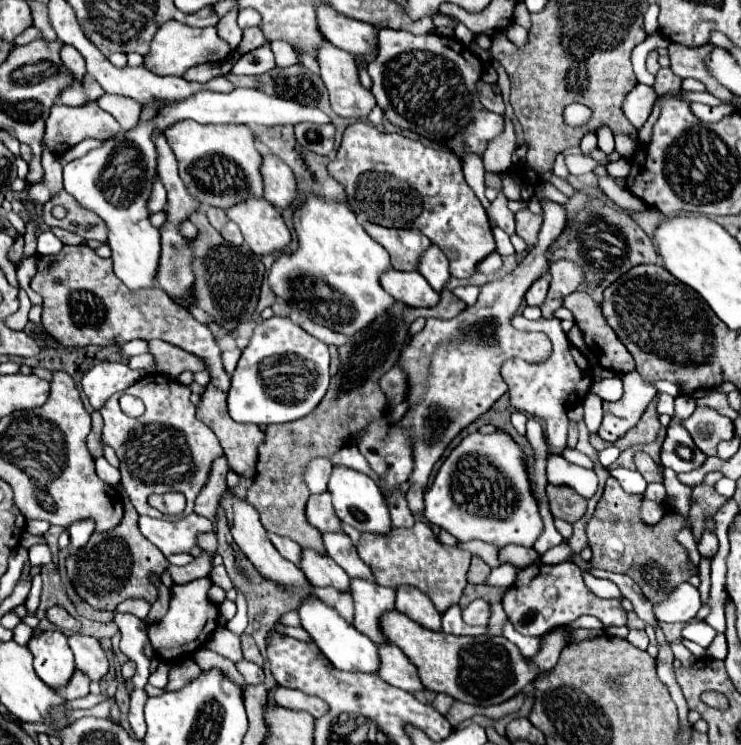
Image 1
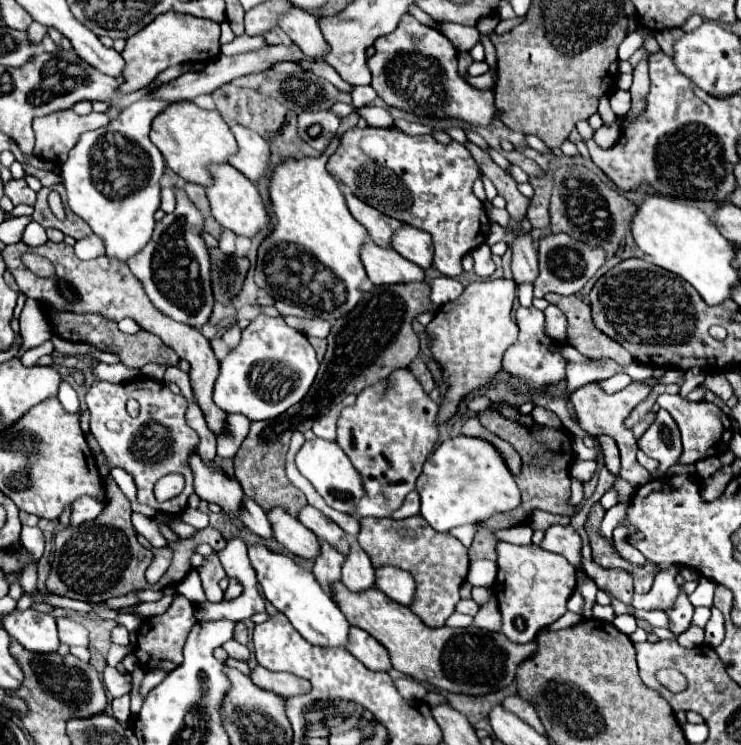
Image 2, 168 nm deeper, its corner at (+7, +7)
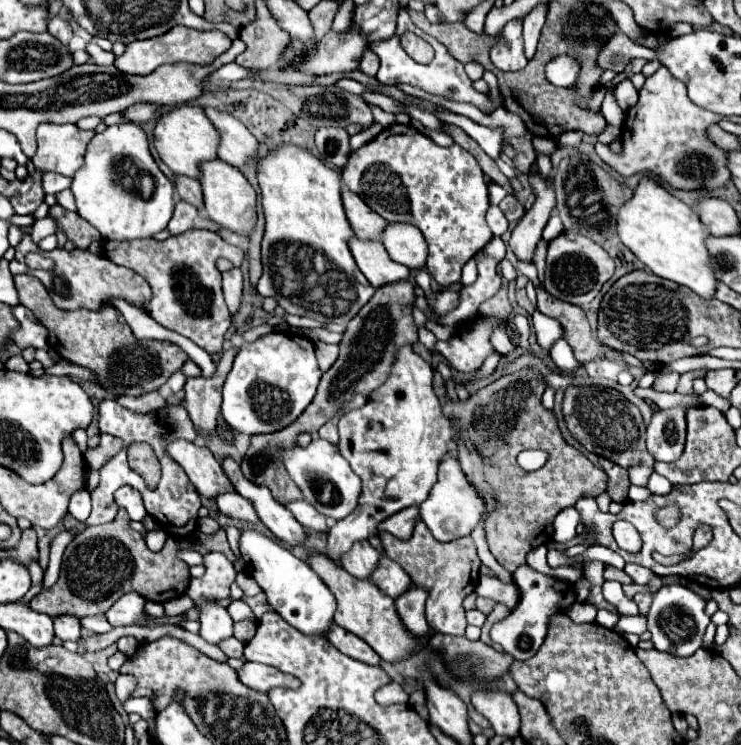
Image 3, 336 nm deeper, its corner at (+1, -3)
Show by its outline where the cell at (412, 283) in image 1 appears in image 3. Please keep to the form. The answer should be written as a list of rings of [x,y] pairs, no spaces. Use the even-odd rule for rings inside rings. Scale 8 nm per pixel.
[[[353,237],[349,241],[349,247],[361,273],[367,277],[367,281],[375,289],[387,283],[395,283],[395,281],[403,281],[411,277],[411,271],[407,267],[389,259],[387,249],[379,241],[361,241]]]

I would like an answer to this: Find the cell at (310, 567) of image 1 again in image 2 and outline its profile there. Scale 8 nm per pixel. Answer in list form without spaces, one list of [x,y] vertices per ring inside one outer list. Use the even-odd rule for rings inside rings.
[[[273,507],[267,511],[267,519],[273,527],[275,539],[287,547],[293,555],[315,559],[319,553],[319,541],[317,535],[307,529],[303,523],[299,523],[297,517],[289,515],[283,507]]]

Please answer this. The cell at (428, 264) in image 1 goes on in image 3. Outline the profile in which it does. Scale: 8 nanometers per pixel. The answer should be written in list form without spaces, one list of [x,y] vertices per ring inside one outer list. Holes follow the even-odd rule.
[[[389,223],[381,243],[385,245],[389,257],[413,271],[425,267],[427,261],[427,241],[421,231],[407,223]]]

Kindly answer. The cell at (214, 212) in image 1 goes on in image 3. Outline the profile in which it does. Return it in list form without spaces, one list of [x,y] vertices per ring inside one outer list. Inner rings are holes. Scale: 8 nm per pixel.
[[[177,175],[175,189],[177,189],[177,193],[179,193],[179,197],[181,197],[183,201],[191,203],[193,207],[197,207],[197,209],[203,213],[203,193],[201,193],[201,183],[199,183],[197,179]]]

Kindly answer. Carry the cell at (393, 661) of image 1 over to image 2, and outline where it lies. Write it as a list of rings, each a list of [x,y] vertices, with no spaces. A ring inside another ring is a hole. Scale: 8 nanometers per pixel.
[[[359,627],[349,629],[347,651],[373,671],[389,671],[391,669],[389,653],[385,653],[385,647]]]

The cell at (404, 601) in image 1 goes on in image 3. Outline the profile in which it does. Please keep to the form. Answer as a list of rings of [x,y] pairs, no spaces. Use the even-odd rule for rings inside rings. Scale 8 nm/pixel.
[[[381,557],[375,573],[371,575],[371,583],[375,583],[383,593],[387,593],[393,599],[397,599],[403,589],[411,589],[411,577],[403,571],[403,567],[385,557]]]

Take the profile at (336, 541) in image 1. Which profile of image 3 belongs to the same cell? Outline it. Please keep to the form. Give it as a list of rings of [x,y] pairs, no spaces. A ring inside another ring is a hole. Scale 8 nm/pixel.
[[[297,501],[297,503],[291,503],[287,505],[287,509],[293,513],[293,517],[307,529],[313,529],[317,533],[327,533],[329,531],[329,521],[327,517],[319,515],[315,511],[315,507],[311,507],[309,503],[305,501]]]

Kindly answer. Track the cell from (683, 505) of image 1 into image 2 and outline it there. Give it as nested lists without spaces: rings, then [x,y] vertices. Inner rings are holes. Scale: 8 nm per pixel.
[[[670,565],[665,573],[659,573],[655,577],[655,583],[653,583],[653,589],[649,593],[634,594],[633,601],[631,601],[631,607],[635,609],[645,609],[645,611],[651,611],[651,609],[665,609],[665,605],[673,605],[673,601],[677,599],[677,589],[685,589],[685,593],[693,593],[697,588],[699,581],[685,582],[683,587],[675,585],[676,572],[682,569],[681,565]]]

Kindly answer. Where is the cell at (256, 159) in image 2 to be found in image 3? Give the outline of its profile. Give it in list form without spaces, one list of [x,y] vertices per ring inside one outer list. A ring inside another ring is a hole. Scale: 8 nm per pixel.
[[[207,107],[205,113],[221,135],[221,145],[217,151],[221,161],[229,163],[235,169],[243,169],[251,159],[257,157],[259,141],[249,133],[249,129],[241,121],[237,121],[229,113],[211,107]]]

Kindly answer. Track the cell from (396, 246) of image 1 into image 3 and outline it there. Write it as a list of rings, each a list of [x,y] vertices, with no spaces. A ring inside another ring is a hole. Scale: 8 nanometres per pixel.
[[[345,185],[341,189],[341,197],[343,197],[343,207],[347,213],[347,219],[355,231],[355,235],[359,239],[381,239],[387,223],[383,221],[381,215],[377,215],[375,211],[371,211],[363,199],[359,195],[355,195],[353,191],[349,191]]]

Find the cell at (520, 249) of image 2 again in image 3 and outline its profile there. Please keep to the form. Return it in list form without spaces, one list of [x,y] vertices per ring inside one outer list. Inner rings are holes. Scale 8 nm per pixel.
[[[531,171],[529,183],[533,187],[537,201],[525,213],[525,217],[515,225],[509,239],[511,251],[517,255],[519,261],[525,261],[525,263],[533,263],[535,247],[541,241],[541,233],[549,221],[551,209],[555,207],[555,191],[553,191],[553,185],[547,183],[547,179],[541,179],[537,171]]]

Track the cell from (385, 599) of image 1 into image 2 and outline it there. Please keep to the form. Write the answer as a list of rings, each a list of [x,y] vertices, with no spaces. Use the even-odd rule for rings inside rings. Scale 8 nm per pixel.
[[[357,539],[351,541],[349,553],[343,563],[343,577],[341,581],[351,589],[351,591],[365,591],[375,585],[375,569],[371,565],[369,555],[361,549]]]

